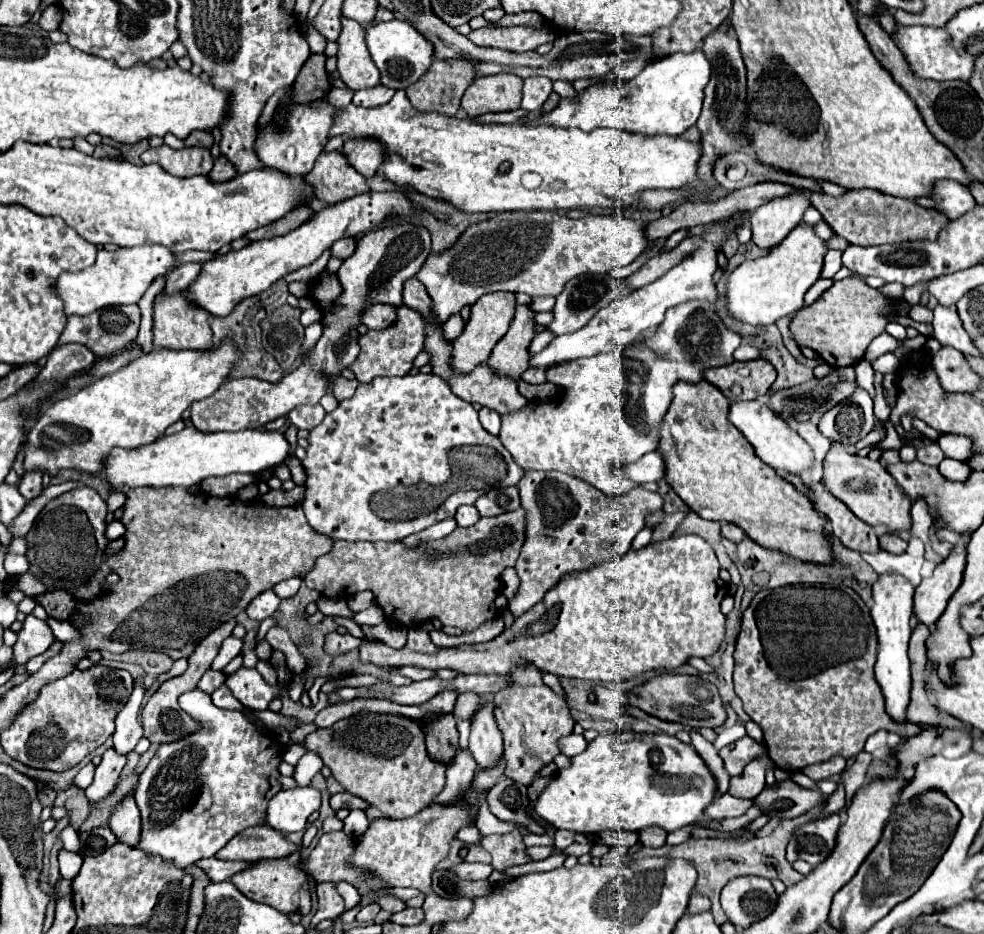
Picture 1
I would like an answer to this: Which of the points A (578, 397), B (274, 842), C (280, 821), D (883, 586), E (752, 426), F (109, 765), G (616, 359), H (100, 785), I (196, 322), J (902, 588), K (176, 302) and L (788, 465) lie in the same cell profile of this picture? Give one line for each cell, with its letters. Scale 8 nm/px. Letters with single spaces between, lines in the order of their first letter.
A G
B
C
D J
E L
F H
I K

